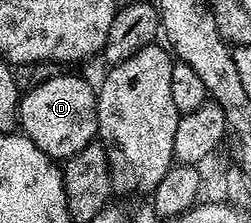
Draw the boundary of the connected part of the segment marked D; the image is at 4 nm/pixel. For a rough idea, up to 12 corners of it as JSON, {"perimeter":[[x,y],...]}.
{"perimeter":[[65,71],[26,88],[19,129],[54,159],[94,144],[97,89]]}

